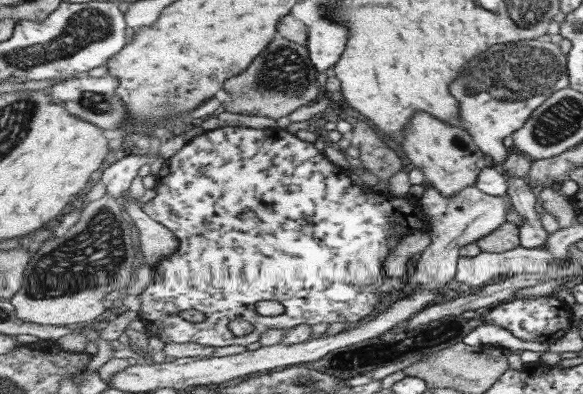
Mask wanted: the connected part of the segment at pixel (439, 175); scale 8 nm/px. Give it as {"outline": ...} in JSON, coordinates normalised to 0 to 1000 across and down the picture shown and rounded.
{"outline":[[[720,284],[691,335],[686,360],[702,406],[724,431],[727,459],[750,477],[763,500],[789,492],[815,470],[830,426],[830,383],[815,363],[808,338],[786,317],[765,315],[734,284]]]}

